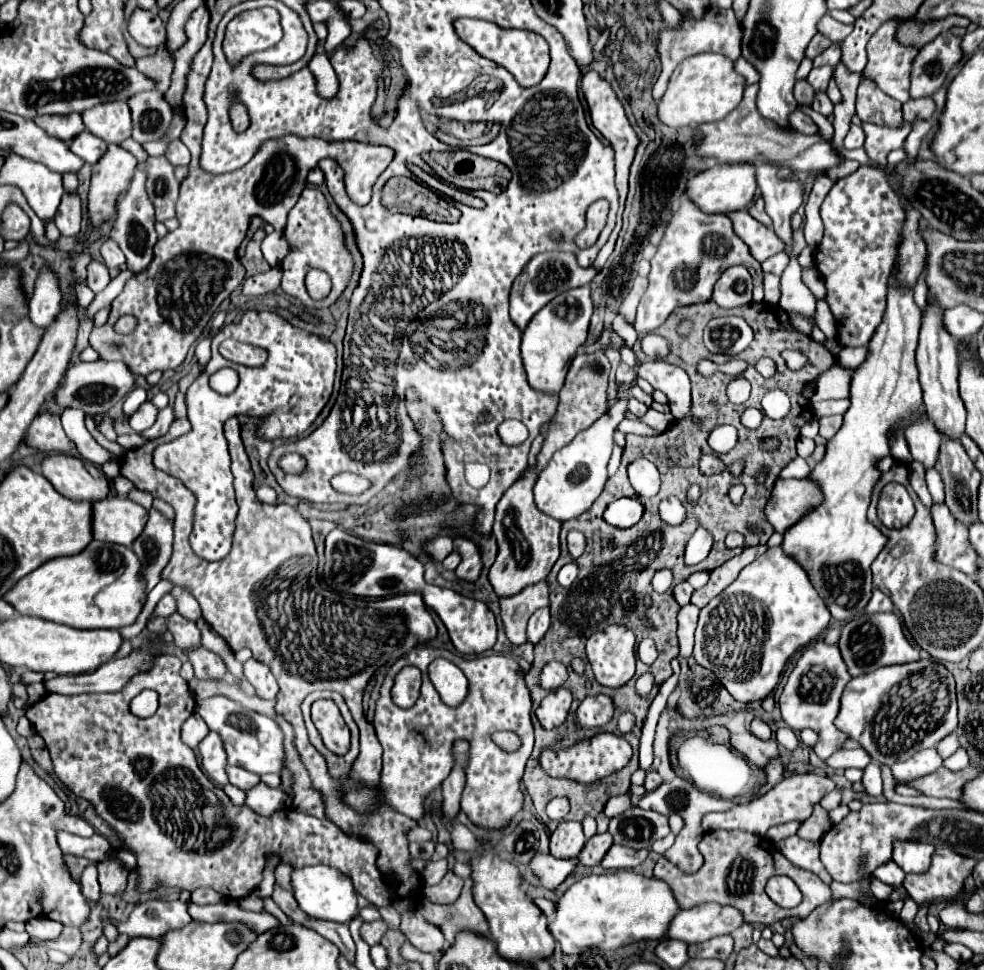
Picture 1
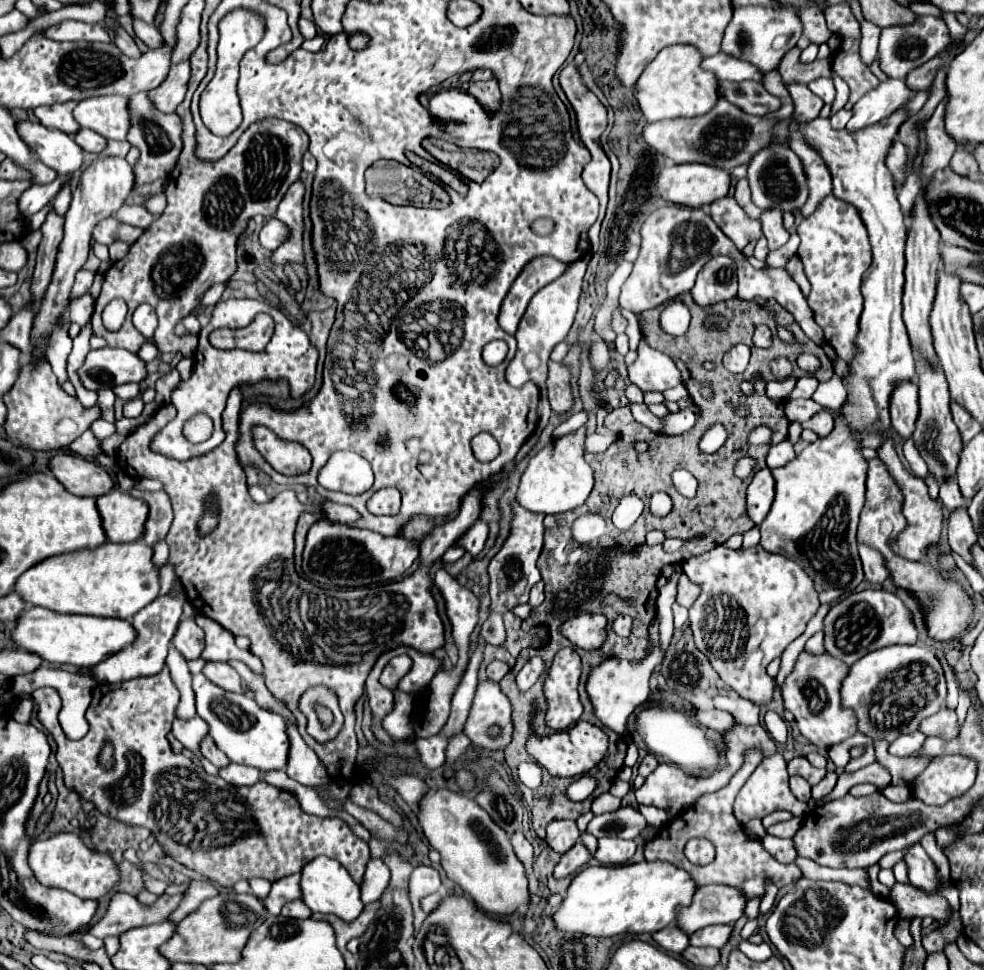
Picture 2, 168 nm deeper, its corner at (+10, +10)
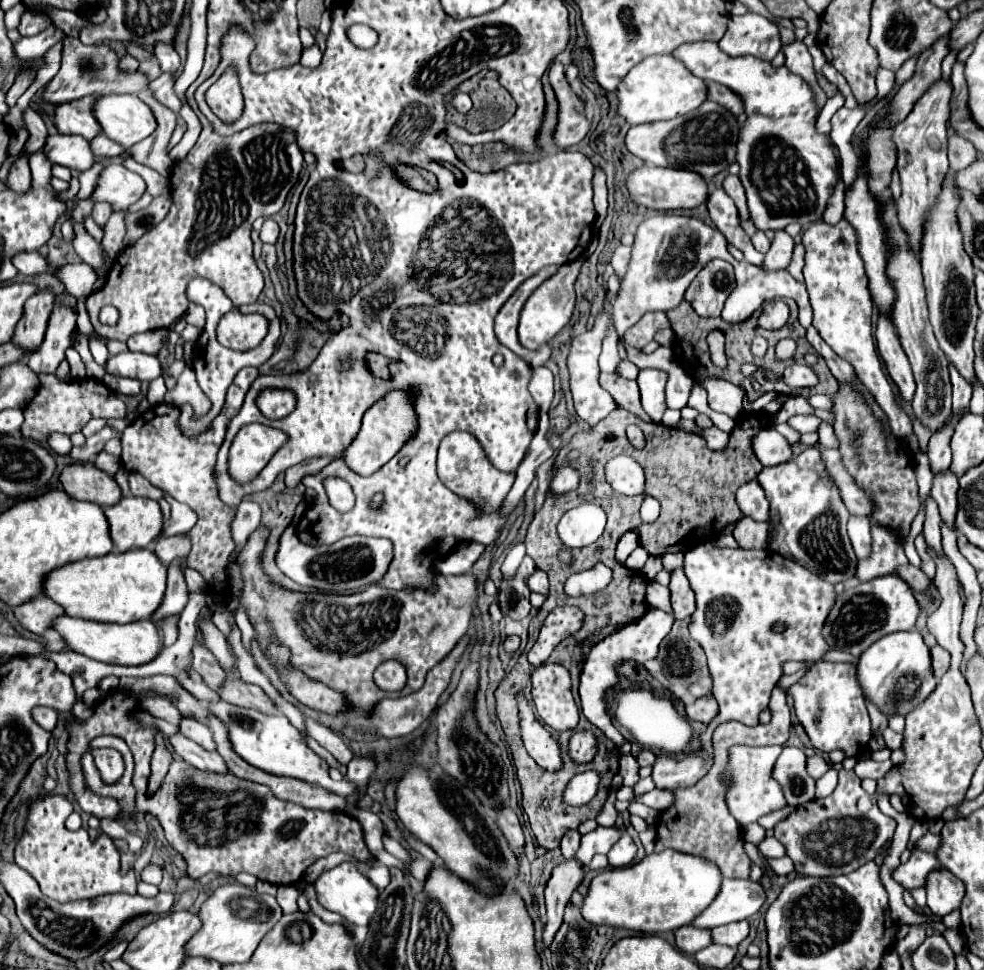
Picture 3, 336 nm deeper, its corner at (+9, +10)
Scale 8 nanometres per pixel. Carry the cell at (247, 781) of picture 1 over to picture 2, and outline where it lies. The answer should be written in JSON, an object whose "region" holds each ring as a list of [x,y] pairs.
{"region":[[[206,735],[206,737],[202,739],[200,751],[202,751],[202,755],[204,755],[212,765],[216,765],[216,767],[224,767],[224,765],[230,763],[228,757],[226,757],[226,755],[224,755],[216,745],[214,745],[214,741],[212,741],[210,735]]]}

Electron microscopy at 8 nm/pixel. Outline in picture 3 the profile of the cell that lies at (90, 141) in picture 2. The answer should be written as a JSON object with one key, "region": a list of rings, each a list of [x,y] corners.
{"region":[[[103,133],[93,137],[89,143],[91,143],[91,151],[93,151],[95,159],[105,159],[105,157],[115,157],[115,155],[123,155],[125,153],[125,149],[121,149],[121,145],[117,145],[115,141],[111,141]]]}

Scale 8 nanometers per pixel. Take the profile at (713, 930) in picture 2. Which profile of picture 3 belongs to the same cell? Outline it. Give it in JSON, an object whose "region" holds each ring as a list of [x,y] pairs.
{"region":[[[739,921],[739,923],[729,923],[729,925],[721,925],[711,929],[711,939],[713,943],[719,945],[727,945],[727,947],[737,947],[749,933],[749,923],[747,921]]]}

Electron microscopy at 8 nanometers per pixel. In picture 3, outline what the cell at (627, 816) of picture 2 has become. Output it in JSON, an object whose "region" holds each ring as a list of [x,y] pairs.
{"region":[[[597,825],[595,831],[589,831],[581,837],[581,847],[577,851],[577,861],[583,863],[585,867],[589,865],[591,857],[597,853],[607,853],[613,843],[617,843],[621,839],[621,829],[619,827],[601,827]]]}

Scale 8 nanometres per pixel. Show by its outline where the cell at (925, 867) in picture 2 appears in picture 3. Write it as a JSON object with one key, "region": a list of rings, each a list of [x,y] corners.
{"region":[[[933,869],[927,875],[925,891],[927,907],[937,917],[943,917],[957,909],[963,899],[963,883],[953,873],[947,873],[947,869]]]}

